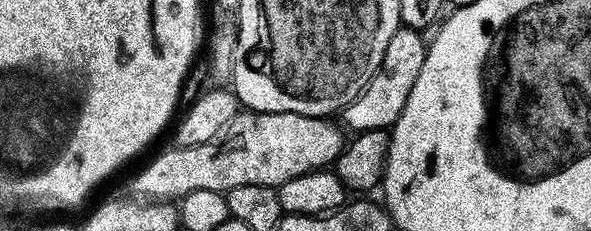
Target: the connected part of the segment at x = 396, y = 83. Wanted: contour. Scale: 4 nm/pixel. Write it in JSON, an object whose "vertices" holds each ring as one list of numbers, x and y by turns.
{"vertices":[[399,27,390,37,390,45,386,45,386,53,382,57,382,65,376,70,376,76,366,85,362,92,349,107,344,108,342,118,359,133,378,129,388,129,396,122,406,105,406,97,410,97,410,89,414,89,414,81,418,81,418,73,422,73,422,65,428,56,426,39,415,27]]}

